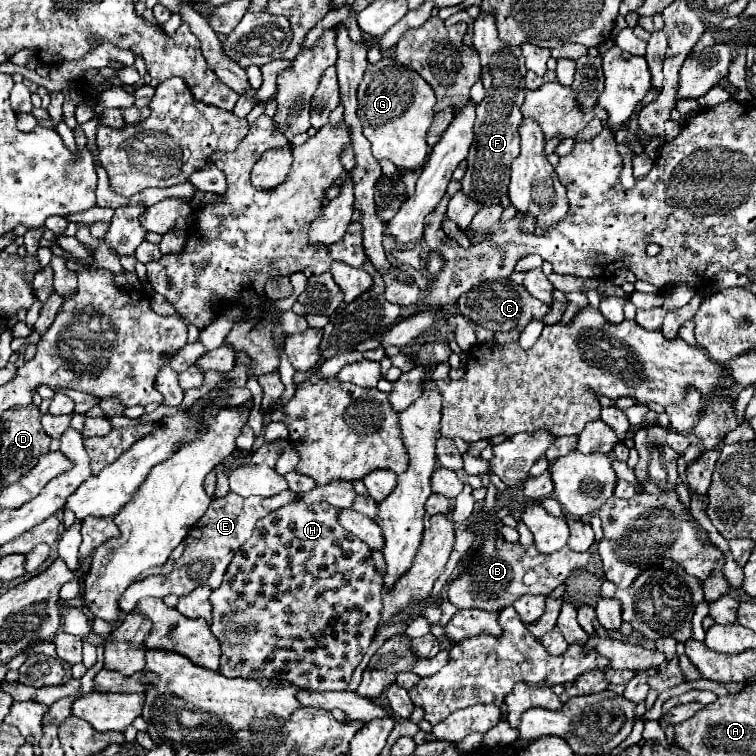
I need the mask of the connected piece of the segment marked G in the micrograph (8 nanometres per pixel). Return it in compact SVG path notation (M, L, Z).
M386 56L366 68L364 80L358 86L358 118L364 128L364 136L372 144L372 156L376 160L392 160L400 170L418 170L428 158L426 134L434 120L434 90L412 68L398 64Z

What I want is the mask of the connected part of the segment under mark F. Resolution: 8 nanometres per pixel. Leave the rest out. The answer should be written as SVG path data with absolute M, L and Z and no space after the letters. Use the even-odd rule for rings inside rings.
M480 14L474 22L474 48L480 54L482 62L482 82L486 96L476 108L476 124L474 124L474 142L470 154L466 158L468 168L464 178L460 180L460 190L466 198L476 202L480 208L498 206L500 196L508 192L510 166L520 154L520 136L518 126L522 122L520 104L524 102L524 56L520 48L512 48L498 38L496 24L492 16Z

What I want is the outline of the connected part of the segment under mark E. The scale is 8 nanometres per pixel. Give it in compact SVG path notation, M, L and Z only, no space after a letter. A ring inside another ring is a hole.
M228 492L224 498L214 498L210 508L206 510L206 514L202 516L202 520L198 520L188 534L188 548L184 550L184 554L176 560L176 568L166 574L166 576L148 576L140 582L134 582L132 588L128 588L128 592L124 592L124 596L120 598L120 608L124 612L130 612L136 608L138 600L142 598L166 598L170 594L176 596L186 596L190 594L194 588L206 584L212 590L220 586L222 576L232 560L232 556L236 554L236 550L242 546L244 540L248 540L248 536L254 530L254 524L258 518L270 514L272 510L294 502L296 500L296 492L282 492L276 494L272 498L260 498L260 496L250 496L250 498L242 498L234 492Z

